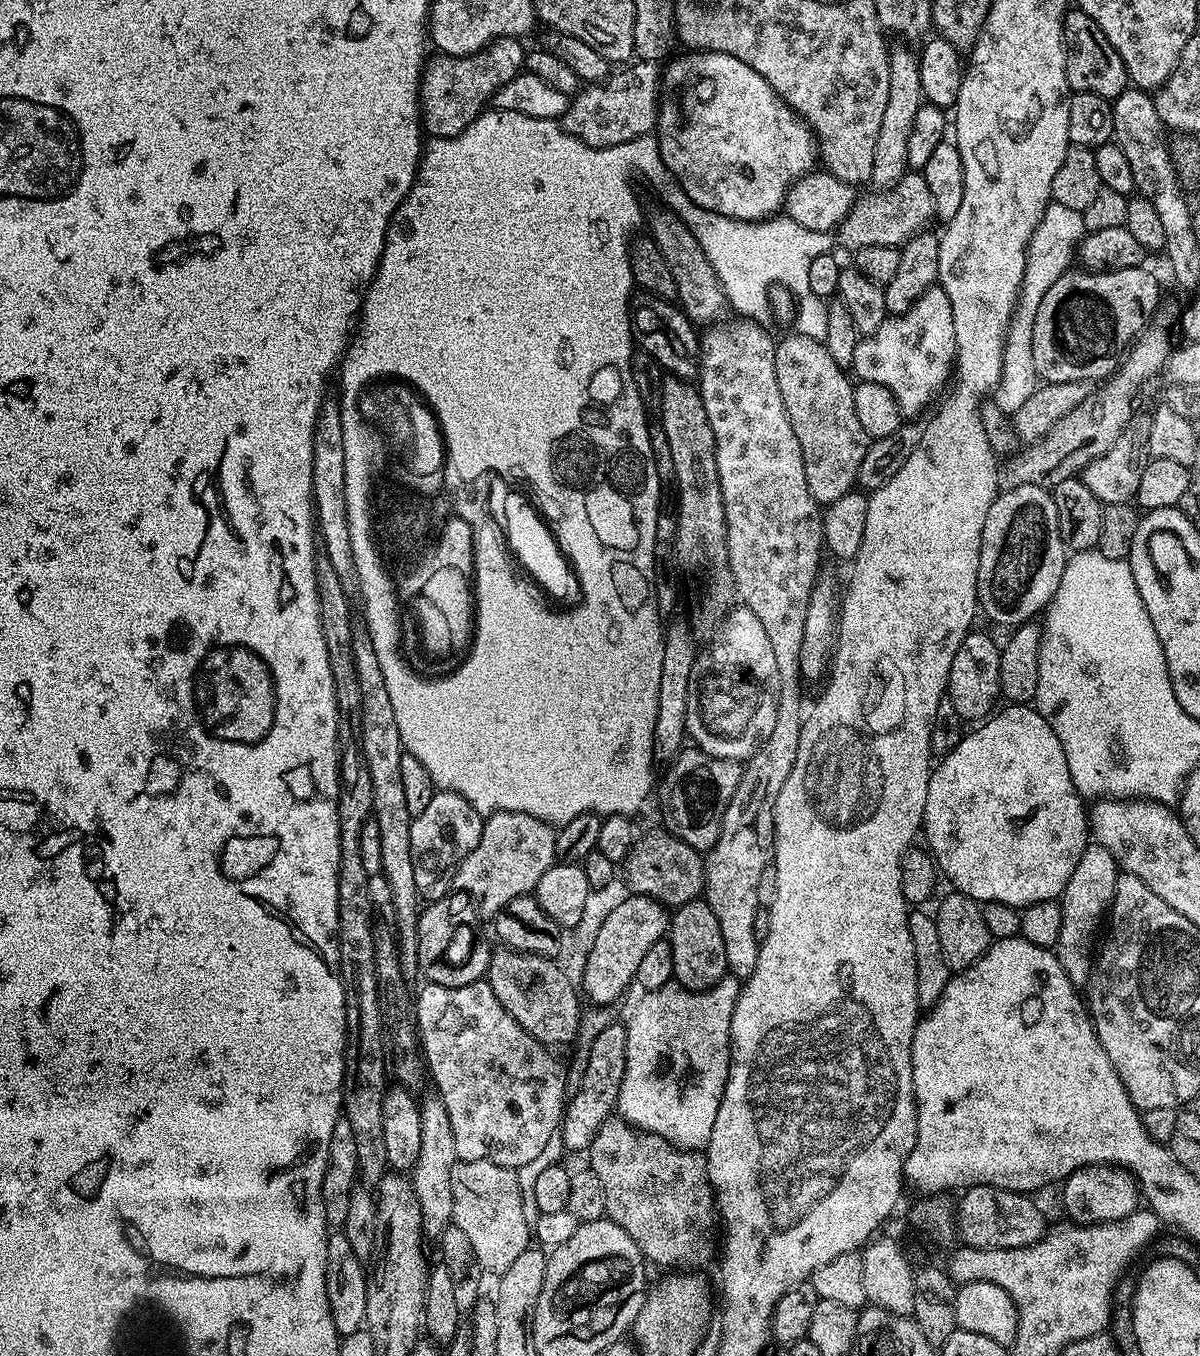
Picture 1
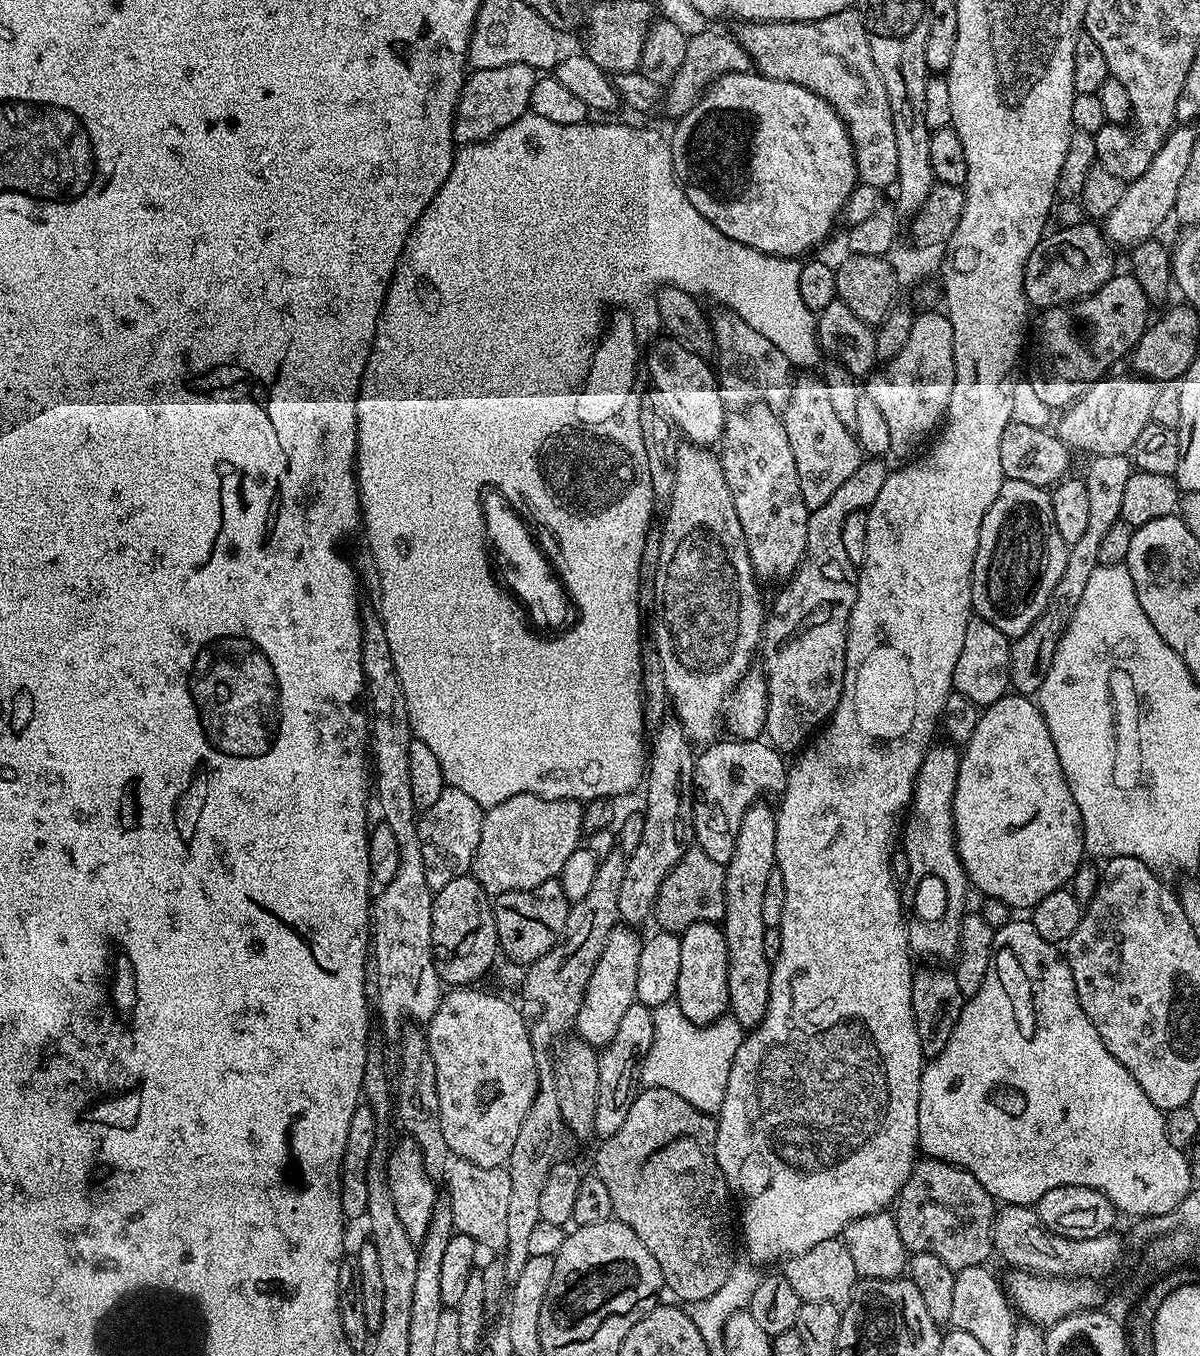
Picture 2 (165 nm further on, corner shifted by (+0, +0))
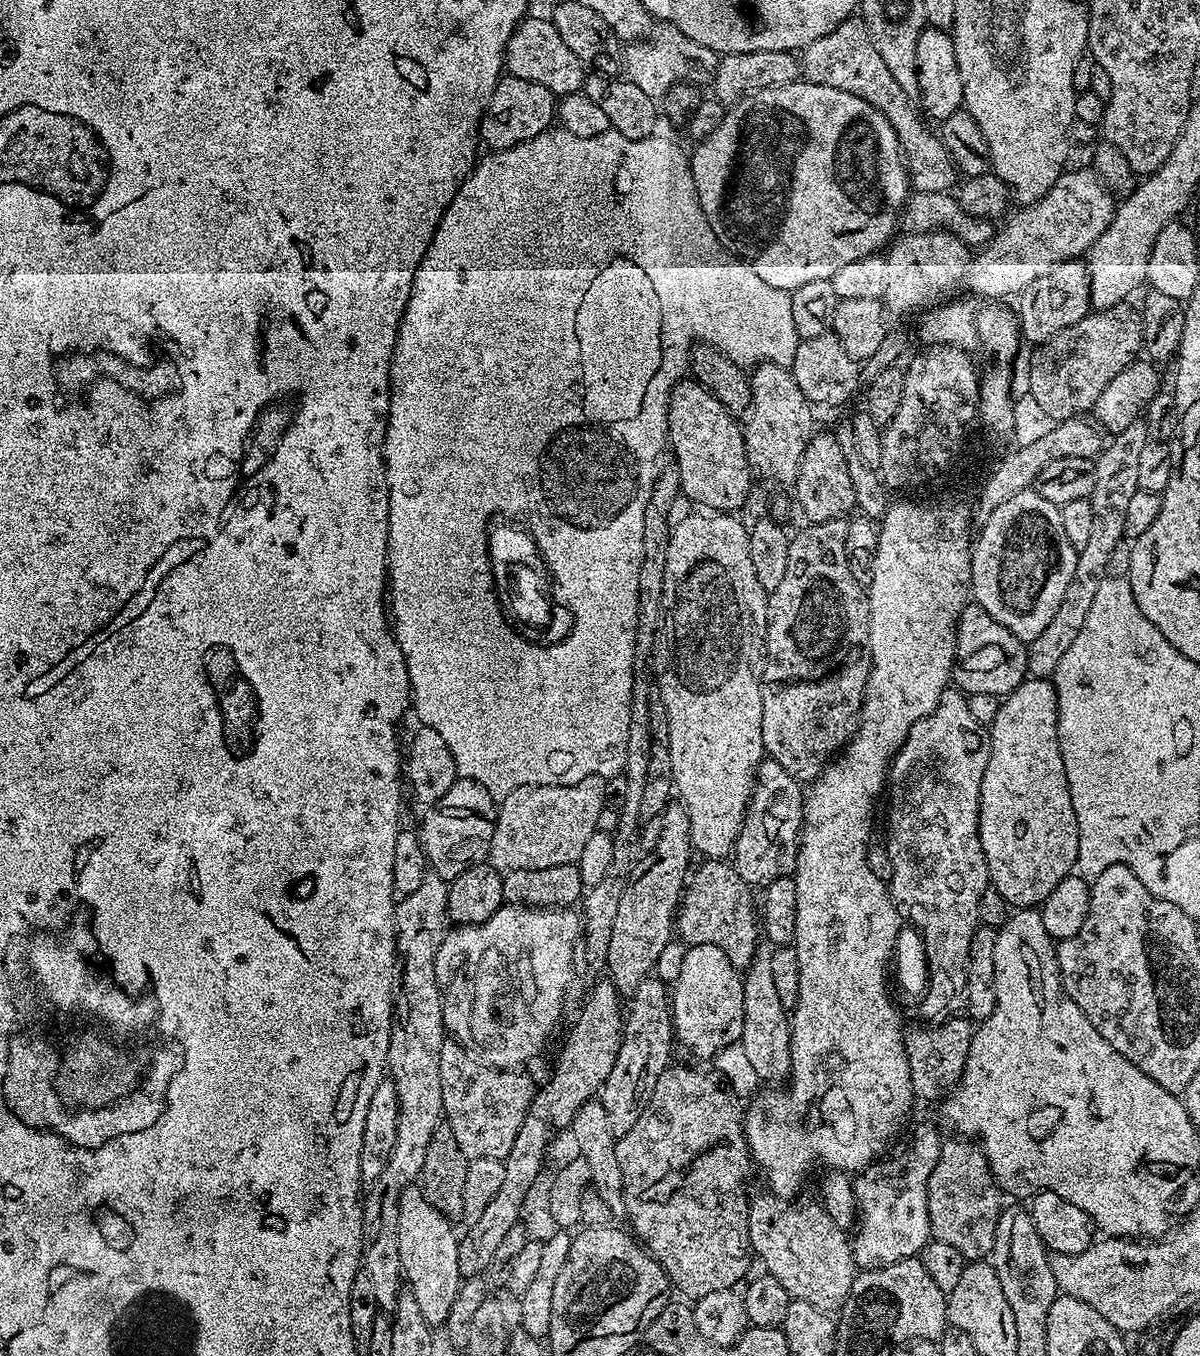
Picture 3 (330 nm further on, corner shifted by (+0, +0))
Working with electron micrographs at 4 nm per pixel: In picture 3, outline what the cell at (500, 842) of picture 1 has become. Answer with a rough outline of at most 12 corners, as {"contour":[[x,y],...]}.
{"contour":[[603,776],[518,786],[499,801],[487,863],[546,870],[582,858]]}

